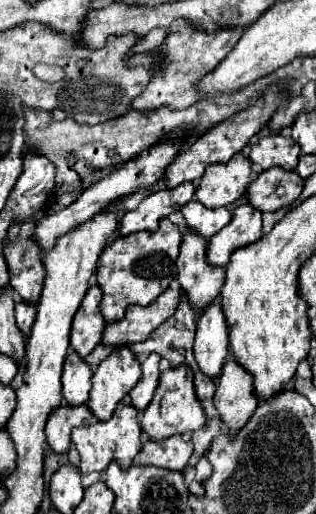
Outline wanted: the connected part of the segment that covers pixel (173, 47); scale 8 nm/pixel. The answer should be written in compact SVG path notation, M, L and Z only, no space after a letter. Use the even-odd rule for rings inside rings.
M176 19L168 27L168 37L164 39L164 43L160 47L154 49L154 53L144 51L144 53L134 55L128 61L128 67L144 65L152 73L146 91L132 101L132 109L136 109L140 113L148 113L148 111L156 111L164 105L170 109L186 109L186 107L194 105L198 101L194 83L200 77L204 77L206 73L210 73L230 53L232 45L236 45L238 39L240 39L240 35L234 33L232 29L230 31L222 29L218 33L210 35L200 29L194 29L184 19Z

